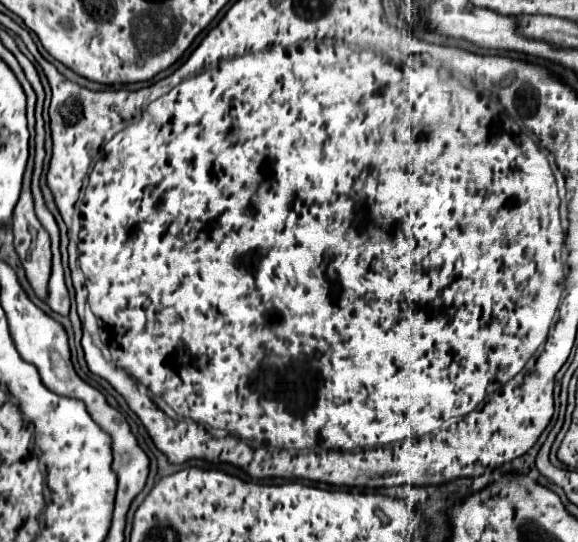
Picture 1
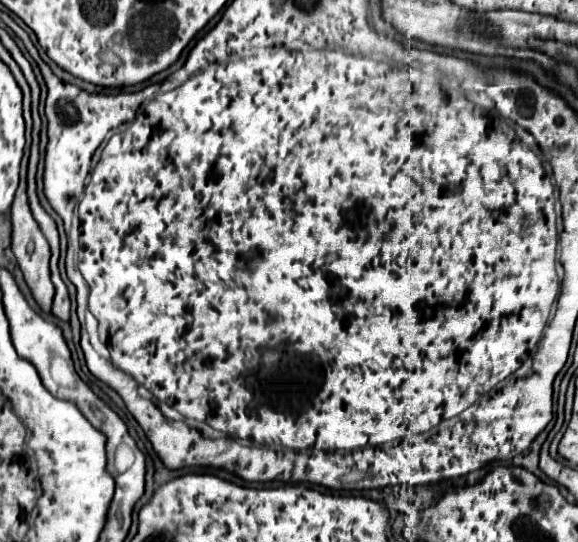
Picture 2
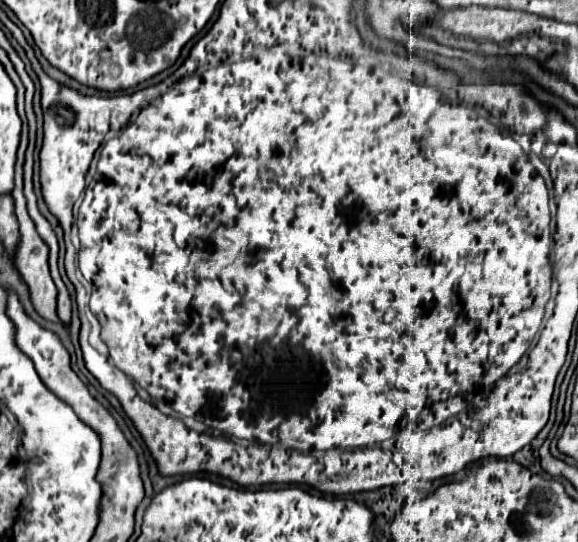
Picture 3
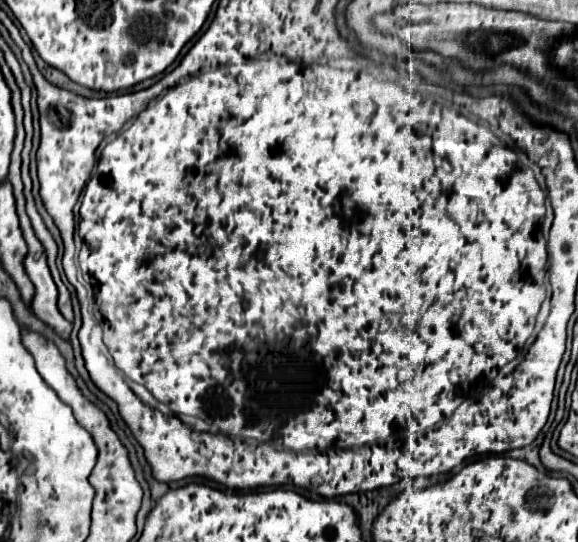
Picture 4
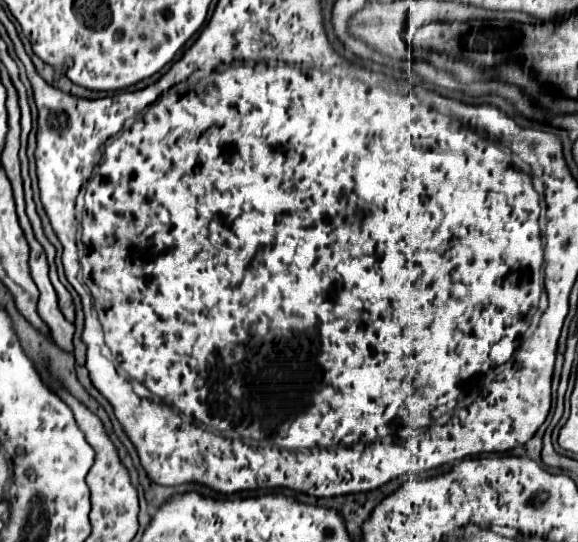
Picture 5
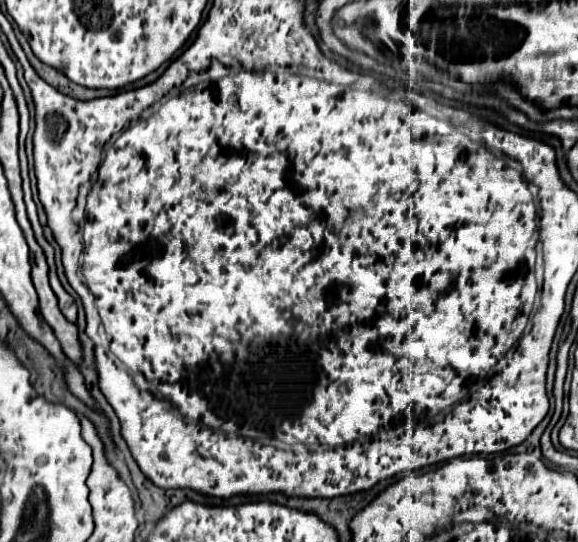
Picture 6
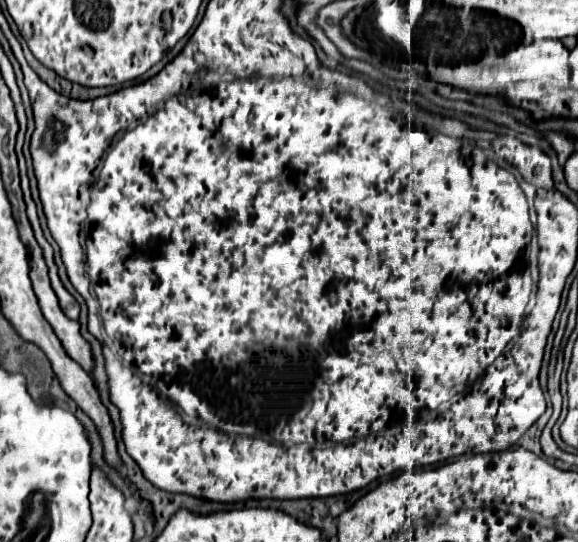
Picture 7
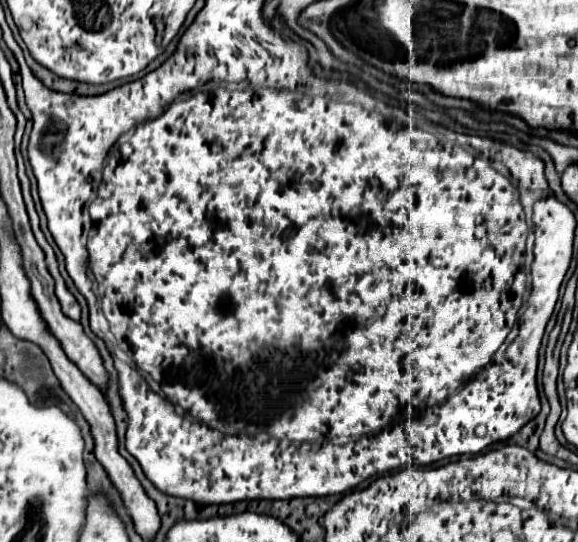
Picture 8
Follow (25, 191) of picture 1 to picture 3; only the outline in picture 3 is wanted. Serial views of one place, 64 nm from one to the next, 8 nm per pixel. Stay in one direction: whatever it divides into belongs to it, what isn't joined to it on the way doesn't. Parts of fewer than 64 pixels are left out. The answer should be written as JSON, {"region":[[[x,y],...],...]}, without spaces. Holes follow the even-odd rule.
{"region":[[[22,158],[16,160],[16,170],[14,170],[14,190],[12,190],[12,198],[14,198],[14,206],[16,206],[16,216],[18,216],[18,224],[20,224],[20,246],[18,246],[18,254],[16,254],[16,268],[22,274],[22,280],[28,284],[30,288],[30,298],[34,304],[34,310],[44,318],[50,320],[54,324],[62,324],[62,320],[56,314],[56,284],[52,282],[50,270],[48,270],[48,246],[44,244],[44,240],[38,236],[32,218],[26,212],[26,198],[22,194]]]}

